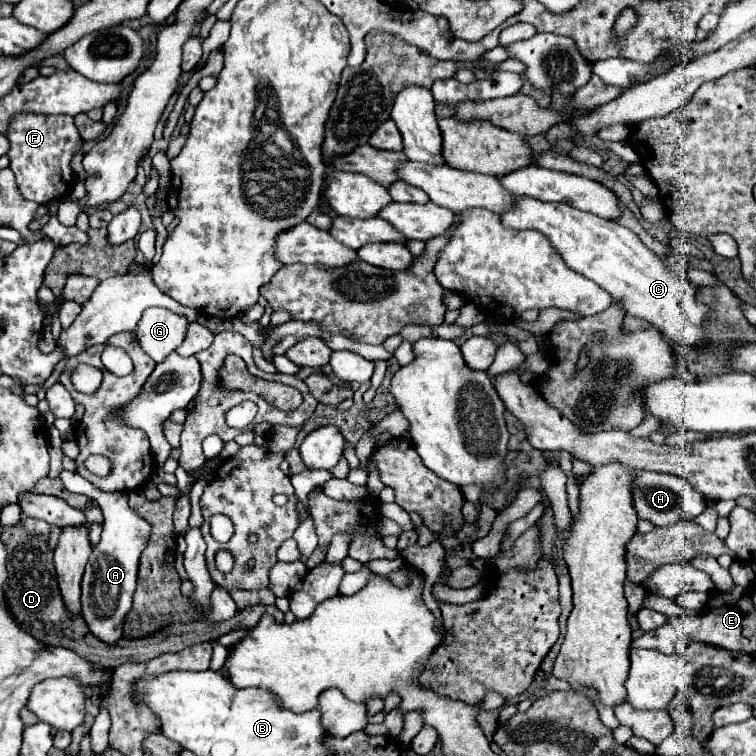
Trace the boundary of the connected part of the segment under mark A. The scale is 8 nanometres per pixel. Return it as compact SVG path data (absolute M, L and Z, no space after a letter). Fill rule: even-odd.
M62 471L60 479L64 487L72 493L82 493L88 499L96 501L104 513L104 529L102 539L94 547L86 573L82 579L82 617L86 621L88 631L98 637L100 641L114 645L122 637L122 623L128 611L132 609L132 595L136 589L136 573L138 573L138 559L144 551L150 535L150 525L140 519L130 506L126 492L100 491L98 487L92 487L84 477L72 471Z

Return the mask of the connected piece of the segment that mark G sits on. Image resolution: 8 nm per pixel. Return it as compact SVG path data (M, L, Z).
M150 307L138 321L136 337L140 347L156 361L162 363L172 351L176 351L186 337L188 319L162 307Z

